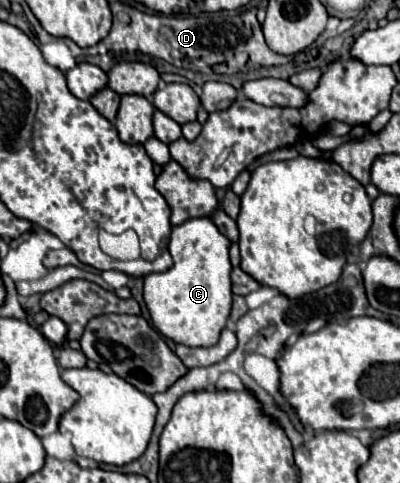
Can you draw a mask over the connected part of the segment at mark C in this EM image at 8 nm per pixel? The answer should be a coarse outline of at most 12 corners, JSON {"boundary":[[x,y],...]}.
{"boundary":[[211,218],[171,230],[145,276],[153,326],[213,346],[231,312],[229,240]]}

